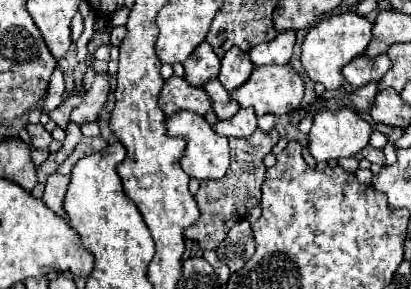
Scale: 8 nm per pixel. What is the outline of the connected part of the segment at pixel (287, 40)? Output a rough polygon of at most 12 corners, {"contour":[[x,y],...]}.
{"contour":[[280,32],[248,54],[256,66],[288,64],[296,32]]}

